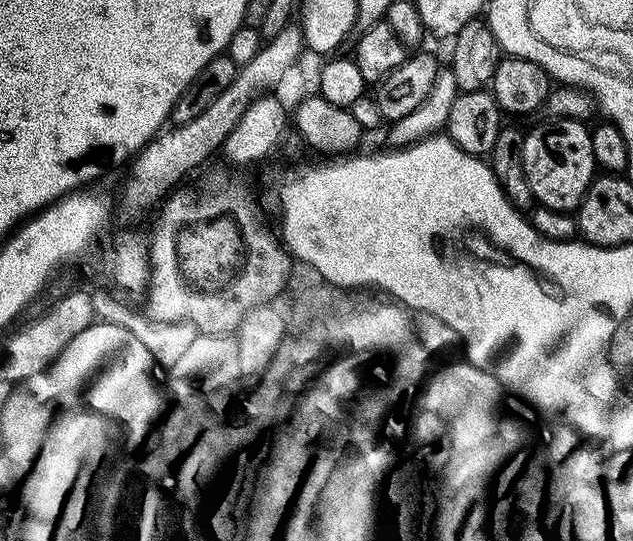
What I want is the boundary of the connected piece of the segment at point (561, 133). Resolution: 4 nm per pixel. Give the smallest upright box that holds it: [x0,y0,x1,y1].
[522,119,598,213]

